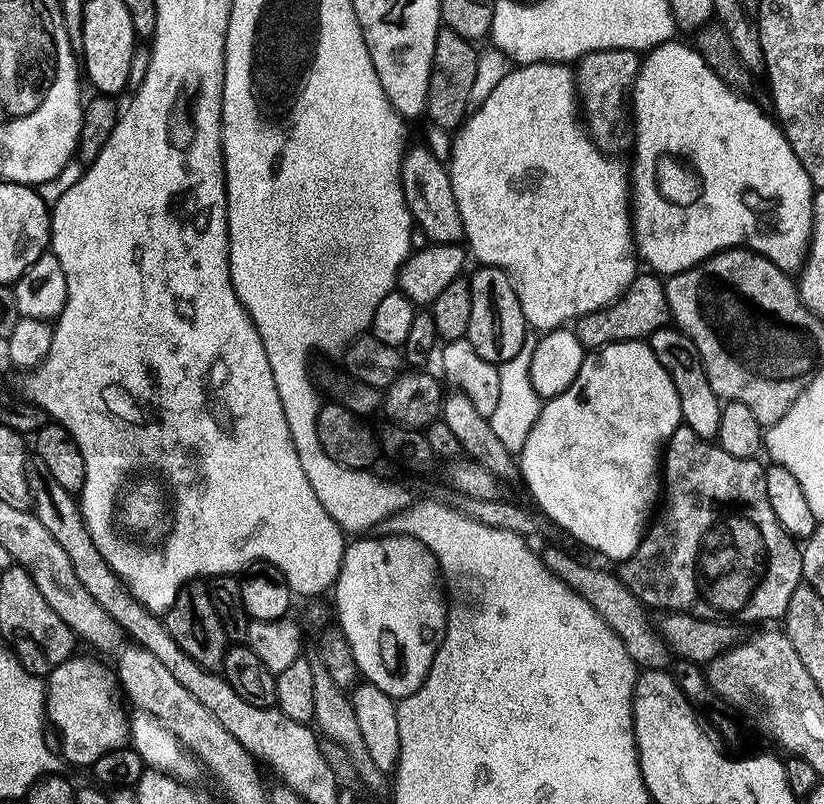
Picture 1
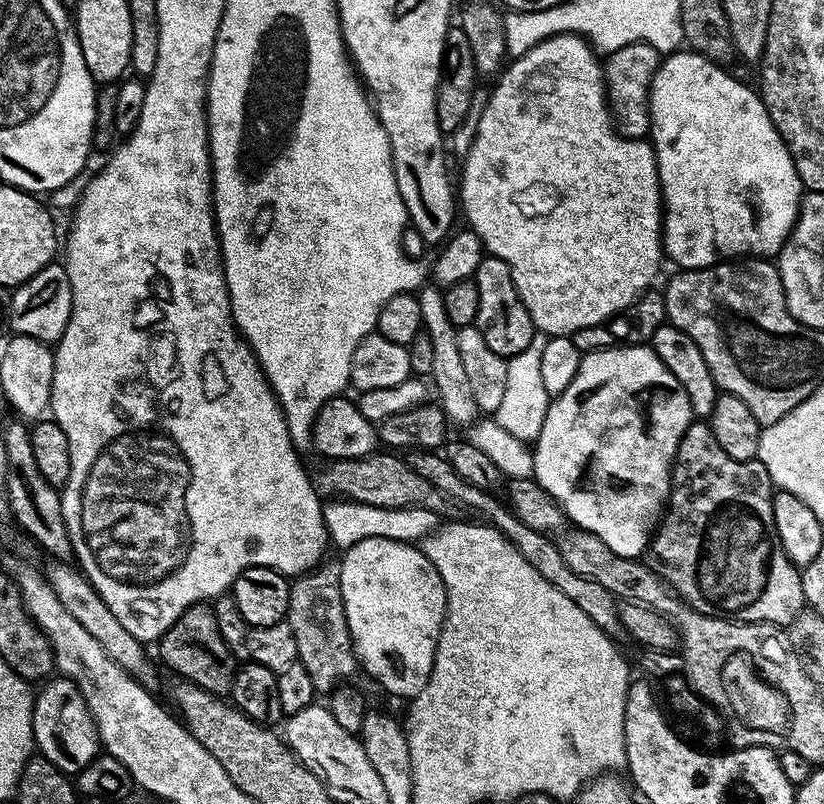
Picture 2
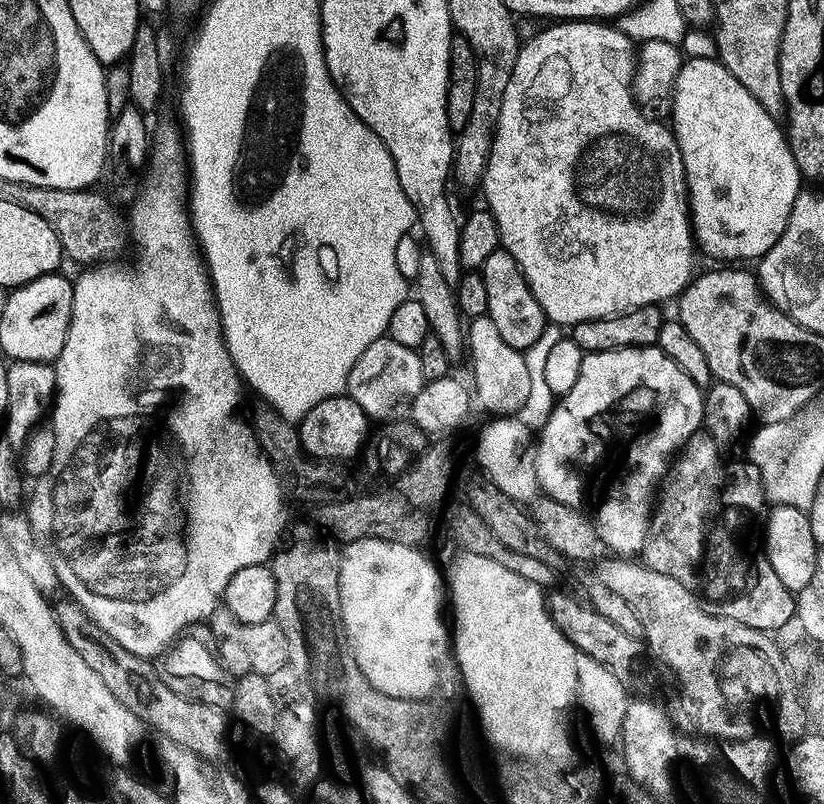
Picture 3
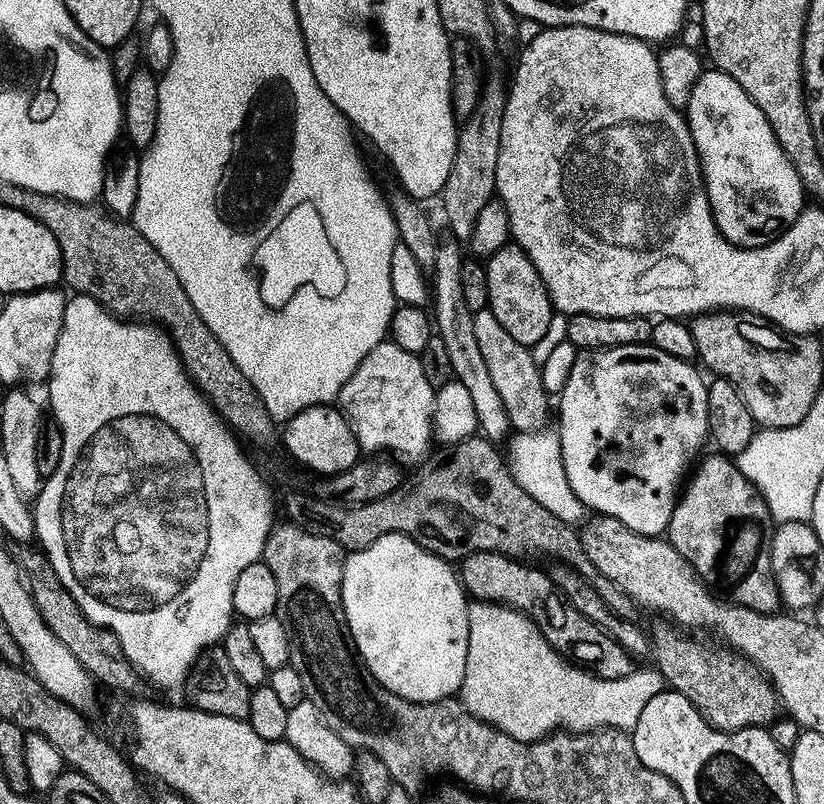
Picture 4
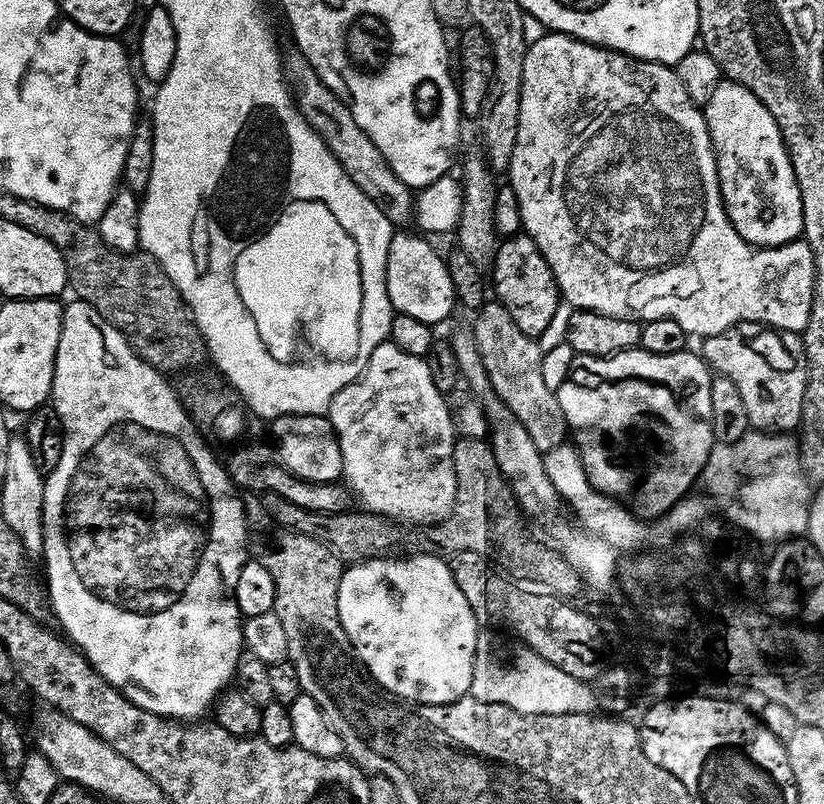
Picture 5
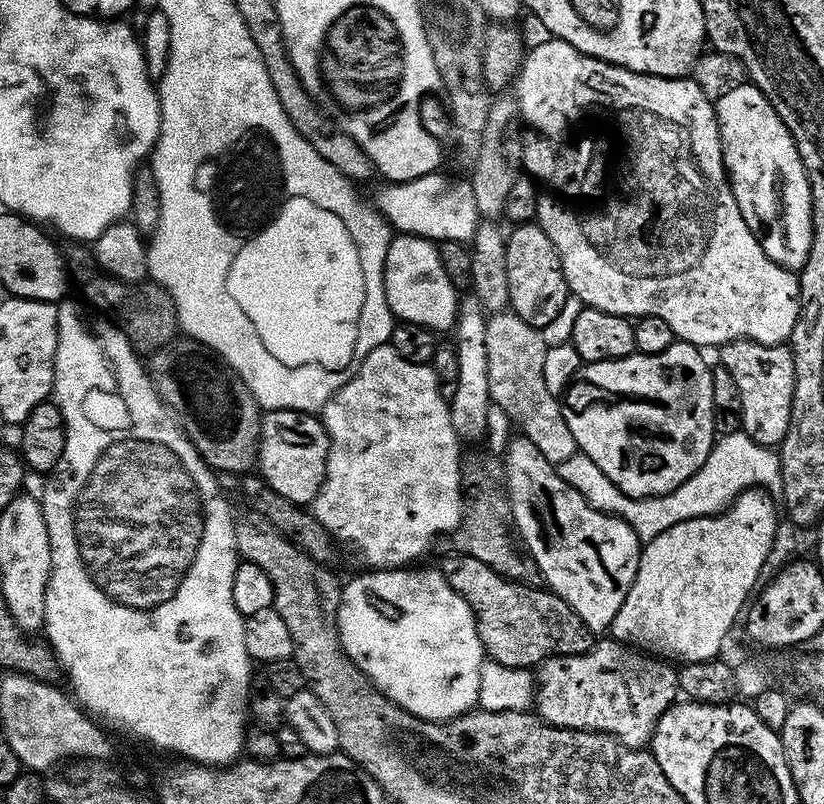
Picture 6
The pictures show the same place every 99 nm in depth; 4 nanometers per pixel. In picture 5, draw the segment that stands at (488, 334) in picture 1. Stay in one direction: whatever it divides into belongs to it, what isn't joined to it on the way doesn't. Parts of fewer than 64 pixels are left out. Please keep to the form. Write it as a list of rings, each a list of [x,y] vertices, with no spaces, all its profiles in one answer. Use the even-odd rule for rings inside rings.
[[[517,234],[501,239],[496,246],[496,257],[490,269],[490,288],[495,299],[506,308],[506,314],[514,318],[514,326],[522,334],[540,337],[562,301],[556,279],[538,246],[527,234]]]

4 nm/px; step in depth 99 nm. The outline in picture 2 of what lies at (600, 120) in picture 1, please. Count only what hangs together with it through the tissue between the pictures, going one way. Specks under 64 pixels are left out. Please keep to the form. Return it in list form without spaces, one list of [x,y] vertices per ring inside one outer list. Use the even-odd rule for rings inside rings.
[[[634,42],[630,46],[622,46],[618,50],[607,53],[603,61],[608,106],[612,119],[616,121],[616,129],[626,138],[643,140],[649,135],[652,126],[648,105],[650,86],[652,75],[660,69],[661,59],[662,54],[654,46]]]

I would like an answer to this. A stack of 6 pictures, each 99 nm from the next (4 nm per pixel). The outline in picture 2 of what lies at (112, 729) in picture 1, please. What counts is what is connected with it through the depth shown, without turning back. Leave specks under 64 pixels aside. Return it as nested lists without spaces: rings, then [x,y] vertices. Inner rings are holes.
[[[52,678],[44,686],[45,688],[41,692],[35,693],[32,701],[35,751],[46,757],[54,766],[58,766],[58,770],[69,774],[78,773],[92,759],[101,755],[102,745],[96,723],[78,690],[78,686],[72,680]]]

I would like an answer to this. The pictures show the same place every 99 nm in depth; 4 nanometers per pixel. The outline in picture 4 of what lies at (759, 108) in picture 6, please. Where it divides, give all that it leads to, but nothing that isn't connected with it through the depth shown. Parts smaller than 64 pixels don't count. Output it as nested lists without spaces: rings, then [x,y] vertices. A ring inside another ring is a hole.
[[[701,71],[686,109],[688,129],[704,175],[704,192],[712,207],[716,231],[723,232],[731,244],[738,248],[761,248],[796,221],[806,206],[804,185],[800,183],[800,175],[792,169],[792,163],[786,158],[782,146],[778,146],[766,114],[762,114],[762,110],[751,103],[750,94],[746,94],[746,90],[742,90],[742,86],[738,86],[730,74],[711,71]]]

